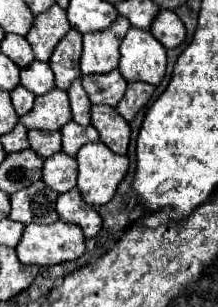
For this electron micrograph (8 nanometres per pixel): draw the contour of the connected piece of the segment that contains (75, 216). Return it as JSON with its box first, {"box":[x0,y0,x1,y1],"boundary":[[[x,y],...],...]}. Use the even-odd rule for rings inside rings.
{"box":[57,189,101,237],"boundary":[[[71,189],[57,199],[57,213],[63,221],[75,223],[83,229],[85,237],[95,237],[101,229],[101,217],[95,207],[87,205],[79,193],[79,189]]]}

